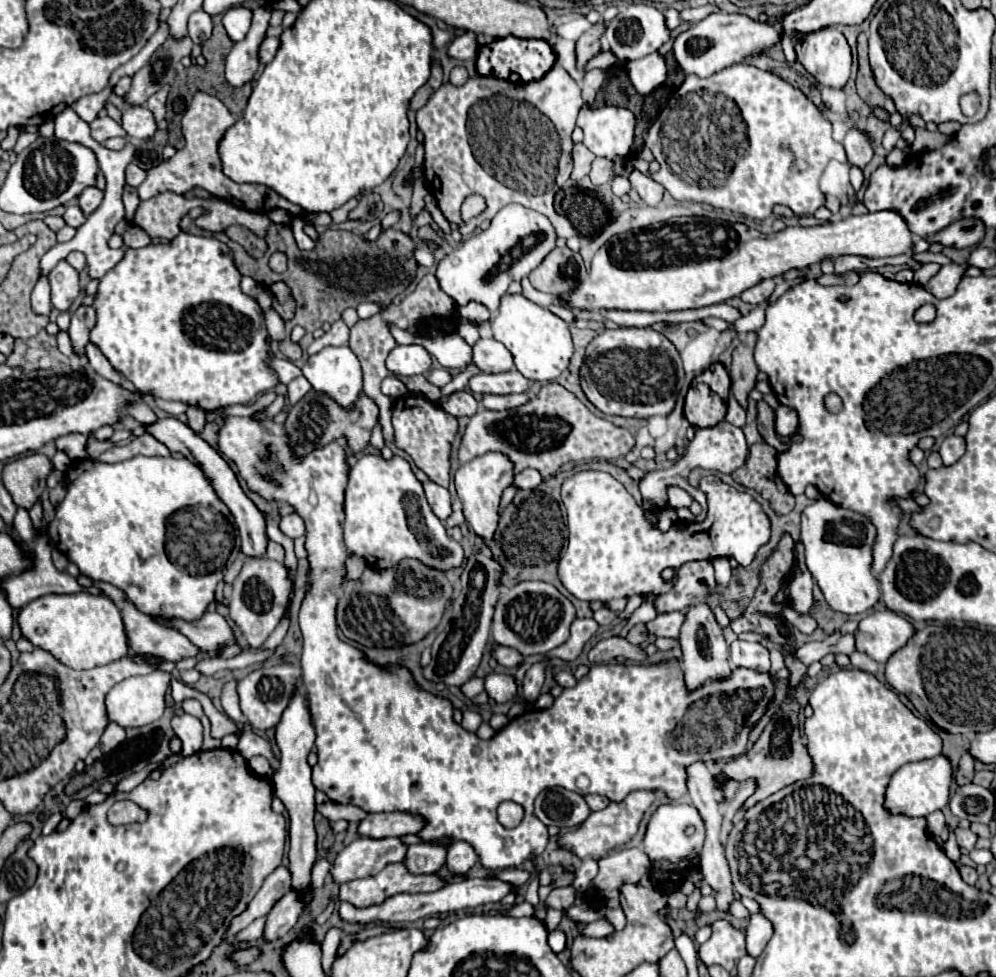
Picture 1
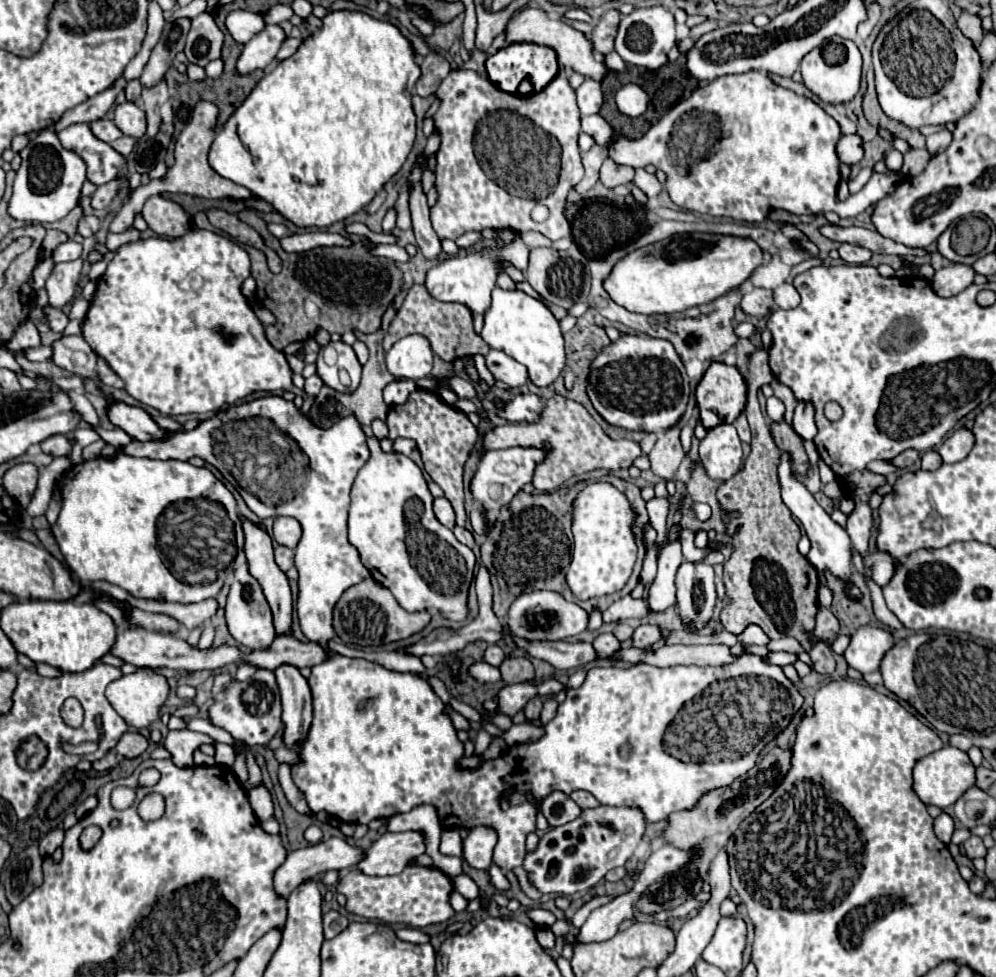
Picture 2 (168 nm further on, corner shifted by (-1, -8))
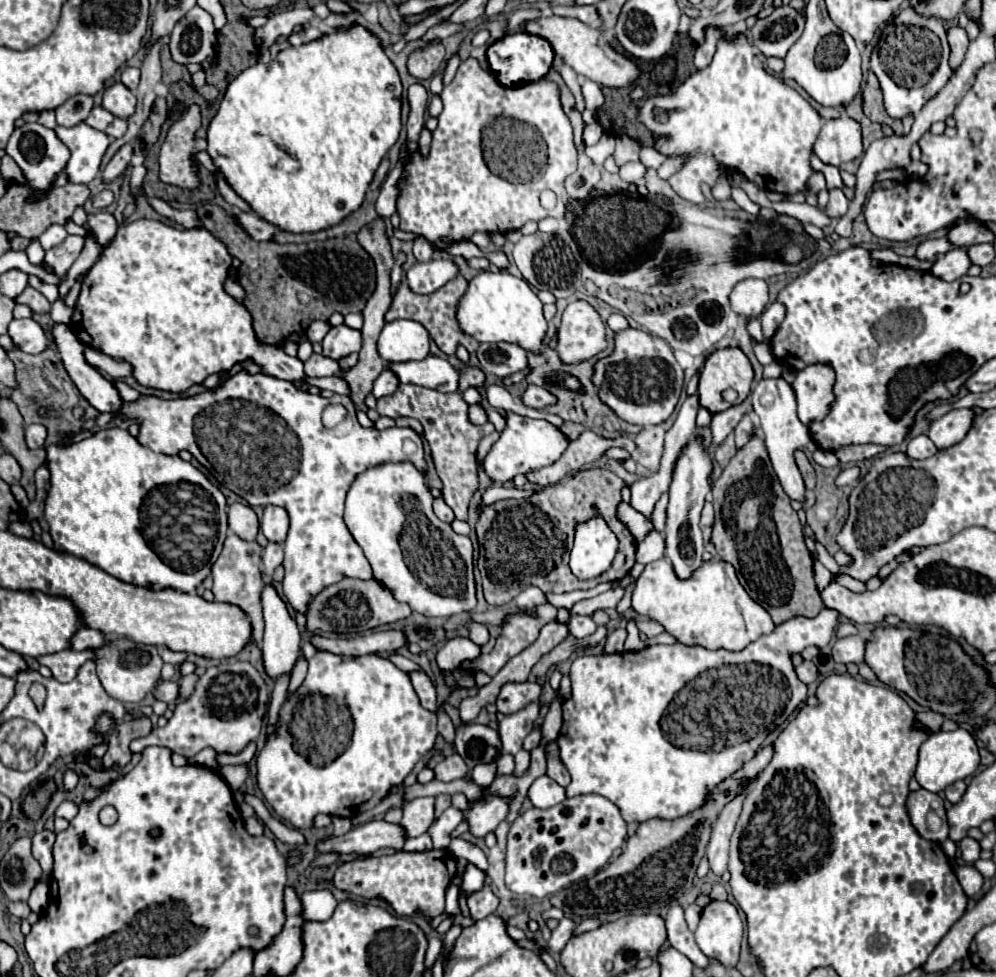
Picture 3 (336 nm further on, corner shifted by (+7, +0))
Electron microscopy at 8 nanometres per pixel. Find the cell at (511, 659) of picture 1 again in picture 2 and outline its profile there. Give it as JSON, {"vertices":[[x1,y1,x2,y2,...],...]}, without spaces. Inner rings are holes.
{"vertices":[[497,644,489,646,489,648,485,650,485,656,483,656,483,660,489,662,491,666,499,666,499,664,503,662,503,658,505,658,505,652,503,652]]}

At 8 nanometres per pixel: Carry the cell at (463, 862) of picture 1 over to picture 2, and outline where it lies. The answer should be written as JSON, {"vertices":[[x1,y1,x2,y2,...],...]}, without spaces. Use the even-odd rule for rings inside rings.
{"vertices":[[475,826,469,830,463,842,463,858,473,868,487,870,493,860,495,844,497,844,497,832,491,826]]}

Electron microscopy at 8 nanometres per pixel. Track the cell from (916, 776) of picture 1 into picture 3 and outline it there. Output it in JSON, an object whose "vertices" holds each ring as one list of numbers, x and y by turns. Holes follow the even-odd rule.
{"vertices":[[959,728,955,732,943,732,941,730,937,734,931,734,921,744,915,778,917,778,917,782,919,782,921,788,939,794,949,784,953,784,957,780,969,778,977,770,977,766,979,766,979,752,977,752,977,744,973,740,973,736,965,728]]}

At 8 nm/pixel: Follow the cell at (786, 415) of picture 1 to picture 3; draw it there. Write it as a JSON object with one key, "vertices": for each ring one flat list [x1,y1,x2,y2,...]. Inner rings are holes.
{"vertices":[[813,364,797,372,791,386,797,396,797,416,805,426,813,420,821,420,829,412,829,404,833,402,833,382,835,372,823,364]]}

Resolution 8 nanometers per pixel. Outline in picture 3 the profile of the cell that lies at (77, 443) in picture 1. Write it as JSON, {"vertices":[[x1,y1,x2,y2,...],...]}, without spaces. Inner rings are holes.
{"vertices":[[29,424,29,426,25,426,25,440,27,440,27,446,31,450,41,448,45,444,45,438,47,438,47,428,43,424]]}

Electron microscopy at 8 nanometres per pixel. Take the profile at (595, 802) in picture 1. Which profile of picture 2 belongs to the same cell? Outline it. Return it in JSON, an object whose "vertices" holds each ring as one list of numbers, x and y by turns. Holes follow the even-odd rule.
{"vertices":[[575,790,569,796,579,804,579,808,595,808,595,806,599,806,599,802,585,790]]}

